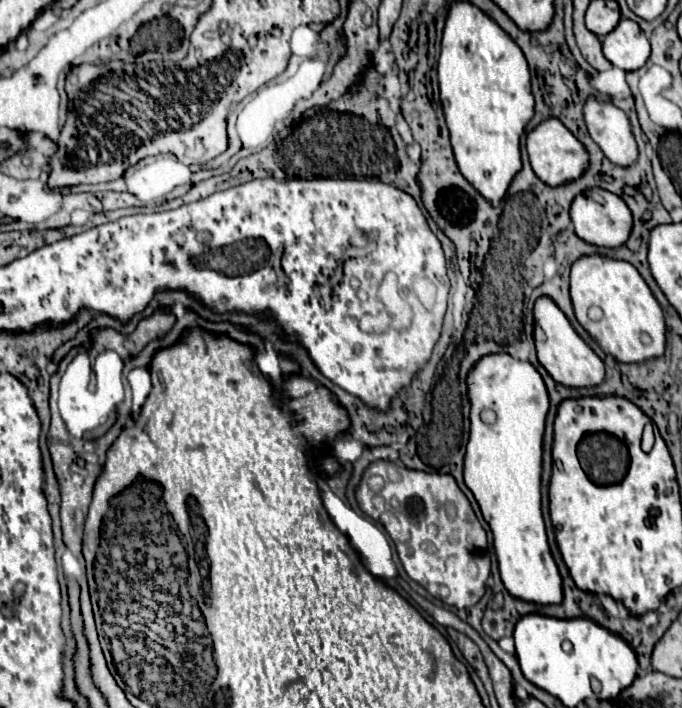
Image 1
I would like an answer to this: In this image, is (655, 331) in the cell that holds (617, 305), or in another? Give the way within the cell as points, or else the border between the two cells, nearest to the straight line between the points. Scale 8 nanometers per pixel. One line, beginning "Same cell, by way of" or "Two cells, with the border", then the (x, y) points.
Same cell, by way of (631, 323)

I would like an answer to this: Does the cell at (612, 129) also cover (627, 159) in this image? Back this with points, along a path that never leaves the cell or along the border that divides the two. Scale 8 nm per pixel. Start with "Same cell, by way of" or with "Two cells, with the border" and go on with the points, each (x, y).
Same cell, by way of (616, 145)

